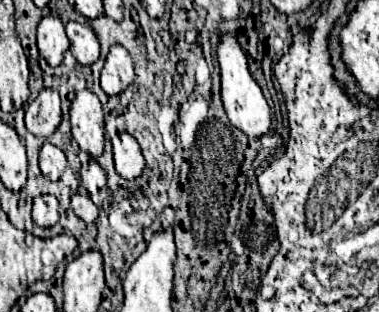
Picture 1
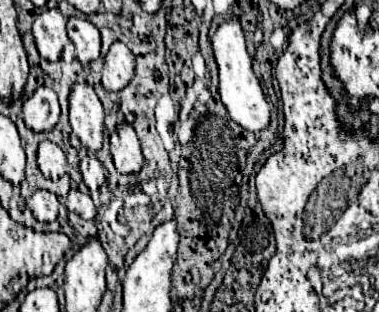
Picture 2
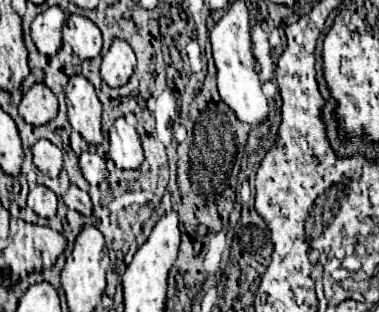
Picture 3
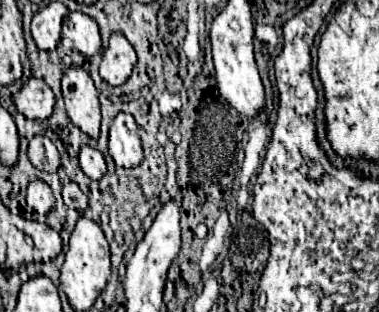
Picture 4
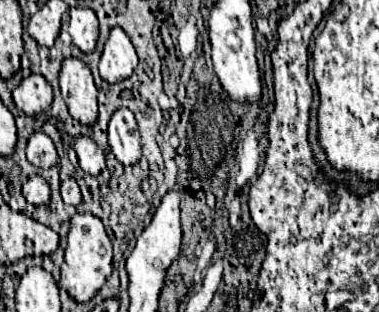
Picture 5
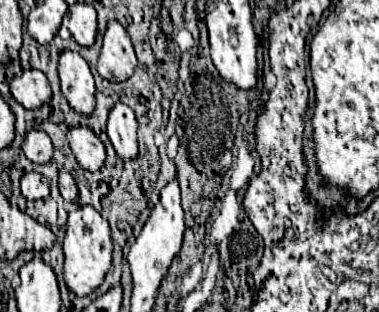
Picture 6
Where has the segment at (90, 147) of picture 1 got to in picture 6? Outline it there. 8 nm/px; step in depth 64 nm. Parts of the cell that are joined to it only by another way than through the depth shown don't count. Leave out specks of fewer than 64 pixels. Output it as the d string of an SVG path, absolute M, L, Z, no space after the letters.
M64 50L60 54L58 74L60 74L62 94L68 100L70 108L78 114L90 116L96 106L96 100L94 100L96 88L94 88L94 78L86 60L78 52Z

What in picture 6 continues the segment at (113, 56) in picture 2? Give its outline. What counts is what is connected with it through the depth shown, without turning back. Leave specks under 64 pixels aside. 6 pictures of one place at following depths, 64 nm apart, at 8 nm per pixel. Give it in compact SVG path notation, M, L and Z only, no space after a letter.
M112 20L104 34L104 46L98 60L98 72L108 82L122 82L132 76L138 60L126 28Z

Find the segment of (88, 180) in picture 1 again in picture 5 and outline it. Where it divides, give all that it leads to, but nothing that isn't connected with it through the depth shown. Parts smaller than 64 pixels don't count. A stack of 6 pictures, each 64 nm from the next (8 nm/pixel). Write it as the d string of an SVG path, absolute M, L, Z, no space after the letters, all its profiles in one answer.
M84 136L76 138L76 154L78 154L80 166L86 174L98 176L106 168L102 148L96 142L92 142L90 138L84 138Z

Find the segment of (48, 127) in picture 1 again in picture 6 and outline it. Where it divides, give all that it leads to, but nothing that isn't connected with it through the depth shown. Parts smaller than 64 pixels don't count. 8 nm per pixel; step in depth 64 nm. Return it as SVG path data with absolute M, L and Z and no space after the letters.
M24 70L20 76L16 76L10 82L10 92L16 102L20 102L24 108L40 108L52 98L50 84L40 70Z

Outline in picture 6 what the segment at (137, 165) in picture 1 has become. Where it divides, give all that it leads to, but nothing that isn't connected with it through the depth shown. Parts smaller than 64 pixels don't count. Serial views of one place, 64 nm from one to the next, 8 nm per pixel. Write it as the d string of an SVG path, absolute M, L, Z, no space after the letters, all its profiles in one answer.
M118 102L110 110L108 118L108 138L122 160L132 160L138 156L138 142L136 142L138 122L130 106Z

